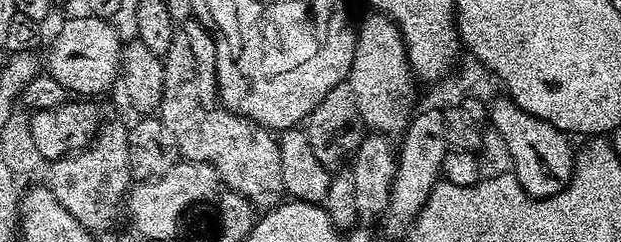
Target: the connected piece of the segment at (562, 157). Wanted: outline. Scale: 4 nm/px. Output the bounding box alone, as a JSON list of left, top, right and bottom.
[489,96,576,197]

